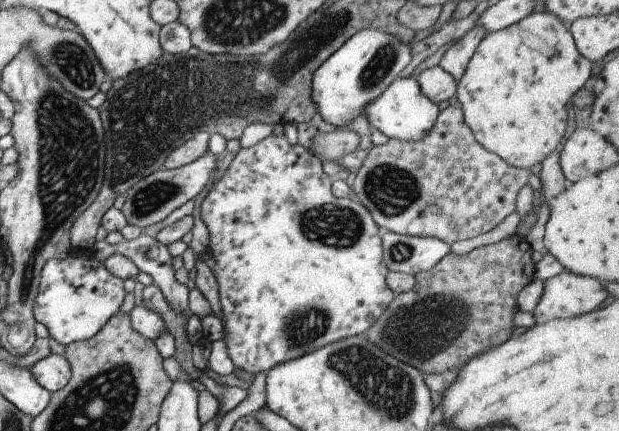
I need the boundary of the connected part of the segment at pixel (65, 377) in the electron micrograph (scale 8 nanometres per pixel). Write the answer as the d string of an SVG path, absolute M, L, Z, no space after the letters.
M49 354L48 357L36 362L30 368L30 372L37 383L50 392L63 389L72 376L67 358L54 354Z

